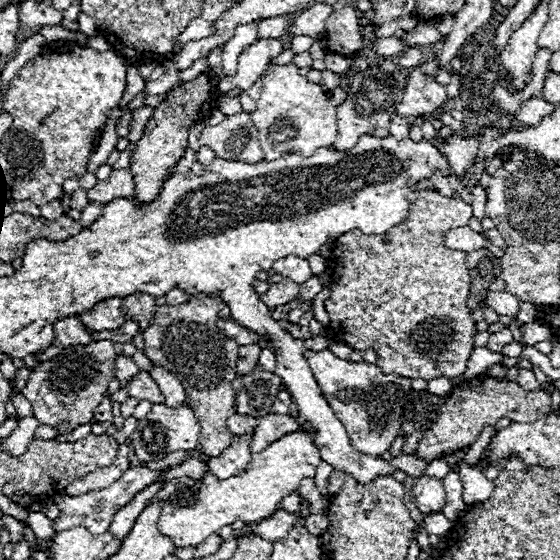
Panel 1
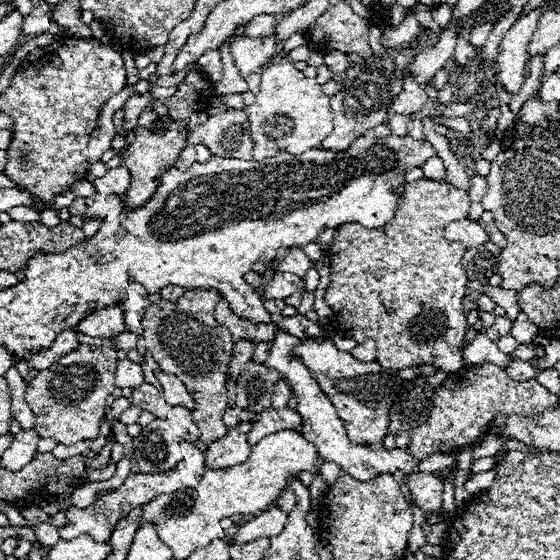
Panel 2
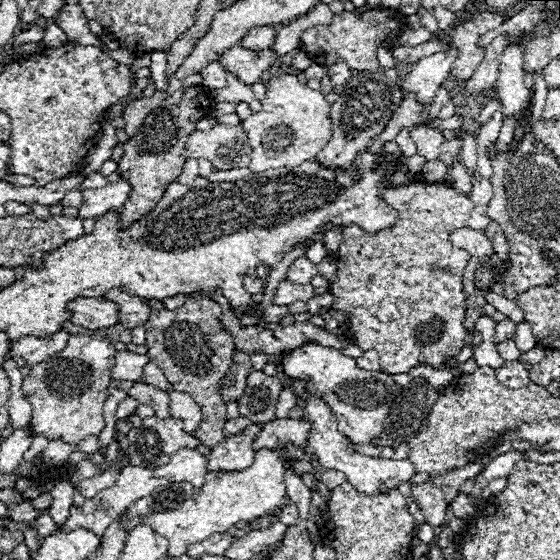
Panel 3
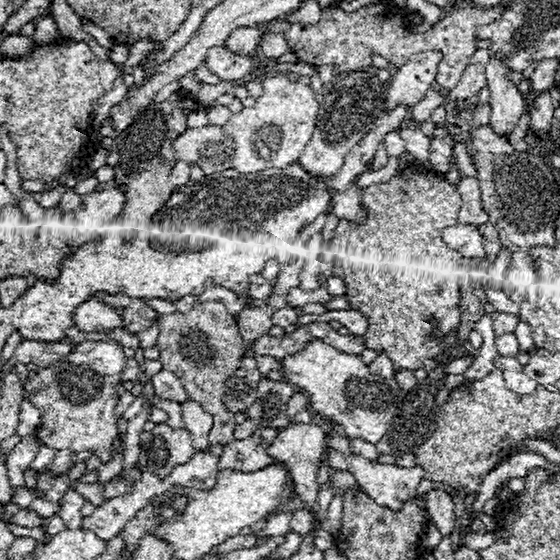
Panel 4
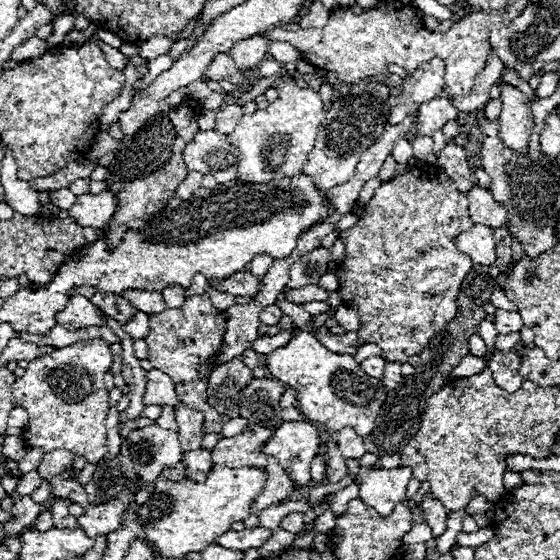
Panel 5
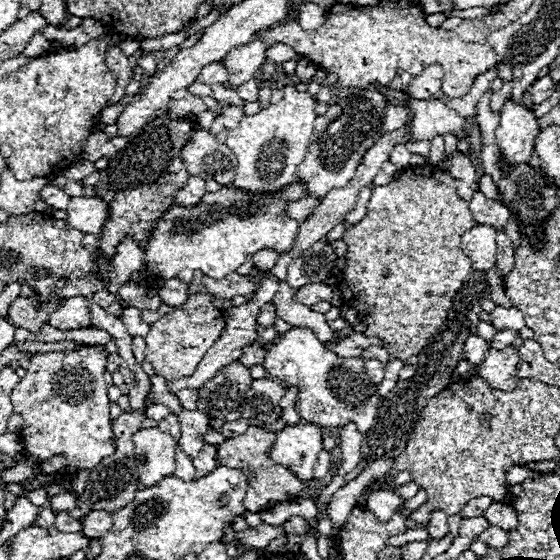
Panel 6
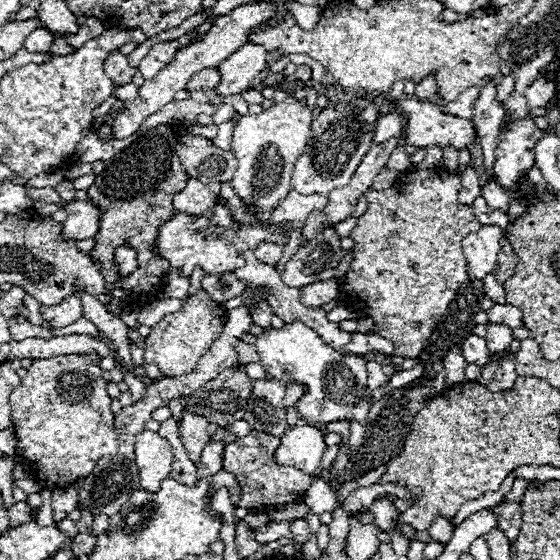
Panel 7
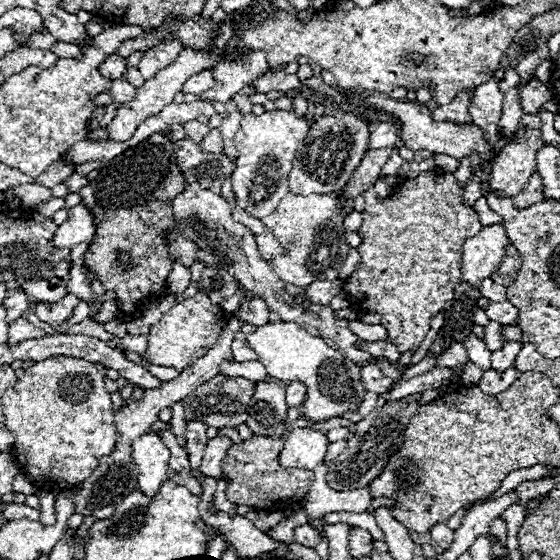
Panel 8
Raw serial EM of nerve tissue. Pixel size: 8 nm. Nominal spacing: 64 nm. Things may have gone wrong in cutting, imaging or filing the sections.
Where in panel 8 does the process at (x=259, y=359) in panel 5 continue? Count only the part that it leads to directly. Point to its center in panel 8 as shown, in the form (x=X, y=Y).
(x=242, y=351)

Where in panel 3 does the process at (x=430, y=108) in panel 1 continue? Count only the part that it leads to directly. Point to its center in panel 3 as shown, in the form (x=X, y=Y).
(x=407, y=115)

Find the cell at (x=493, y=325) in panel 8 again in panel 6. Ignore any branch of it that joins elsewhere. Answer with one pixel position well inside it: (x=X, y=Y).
(x=503, y=338)

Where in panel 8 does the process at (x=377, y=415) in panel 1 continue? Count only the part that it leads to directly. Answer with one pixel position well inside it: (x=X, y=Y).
(x=334, y=384)

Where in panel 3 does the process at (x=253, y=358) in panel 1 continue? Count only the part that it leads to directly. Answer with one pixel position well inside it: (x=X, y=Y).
(x=233, y=385)

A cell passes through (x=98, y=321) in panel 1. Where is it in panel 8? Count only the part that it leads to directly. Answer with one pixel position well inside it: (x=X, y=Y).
(x=55, y=314)

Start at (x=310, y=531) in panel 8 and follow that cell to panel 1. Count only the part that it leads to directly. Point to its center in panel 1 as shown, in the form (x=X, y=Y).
(x=292, y=504)

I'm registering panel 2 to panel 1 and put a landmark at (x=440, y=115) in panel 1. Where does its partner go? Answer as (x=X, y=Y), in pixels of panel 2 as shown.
(x=437, y=107)

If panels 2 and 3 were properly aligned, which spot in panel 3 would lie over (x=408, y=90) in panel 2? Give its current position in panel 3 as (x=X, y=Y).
(x=411, y=98)

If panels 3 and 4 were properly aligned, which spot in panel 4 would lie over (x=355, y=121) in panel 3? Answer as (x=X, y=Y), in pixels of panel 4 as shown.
(x=345, y=118)

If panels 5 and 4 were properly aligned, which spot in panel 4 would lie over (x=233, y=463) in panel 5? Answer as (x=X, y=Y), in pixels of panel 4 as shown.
(x=243, y=466)

